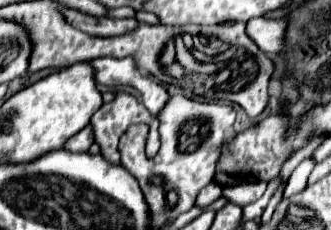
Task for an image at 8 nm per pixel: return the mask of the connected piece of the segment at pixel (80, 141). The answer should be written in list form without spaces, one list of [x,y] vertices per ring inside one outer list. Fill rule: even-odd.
[[[87,126],[85,130],[77,132],[77,134],[65,144],[65,150],[69,150],[69,152],[87,152],[91,144],[93,144],[93,132],[91,132],[91,126]]]

